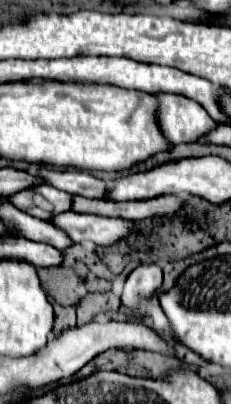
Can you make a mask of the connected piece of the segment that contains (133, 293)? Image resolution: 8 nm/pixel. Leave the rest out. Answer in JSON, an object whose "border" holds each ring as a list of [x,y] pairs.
{"border":[[[141,263],[139,269],[133,269],[125,281],[123,289],[123,305],[137,307],[139,301],[149,299],[157,289],[161,289],[163,275],[159,263]]]}

